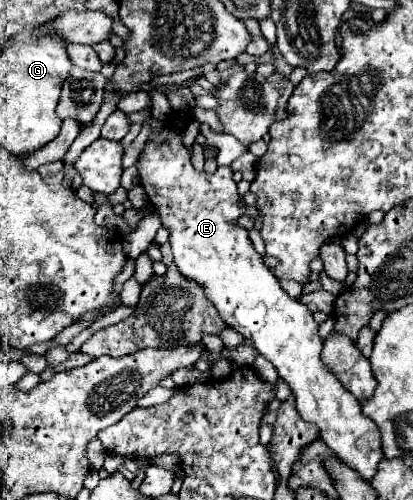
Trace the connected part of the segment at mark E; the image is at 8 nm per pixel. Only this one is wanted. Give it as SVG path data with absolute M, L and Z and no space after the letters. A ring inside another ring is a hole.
M184 116L168 120L158 128L158 134L144 144L136 160L140 184L146 192L150 190L150 204L158 208L160 222L170 232L178 270L200 282L224 322L244 338L250 338L254 348L276 366L278 376L290 384L296 396L298 412L306 422L320 428L320 438L336 452L340 462L370 480L376 474L378 462L384 458L378 426L362 414L360 402L322 364L322 340L312 312L280 288L276 276L264 266L264 258L254 250L248 230L238 226L246 202L232 178L234 170L220 166L214 174L198 172L192 166L190 148L182 142L186 126L188 120L184 120Z

